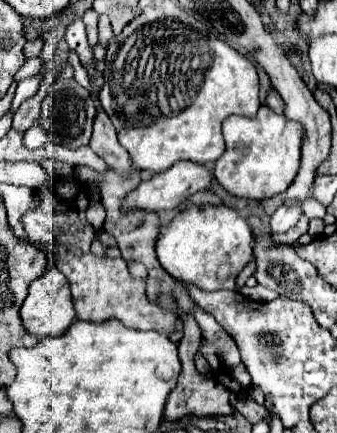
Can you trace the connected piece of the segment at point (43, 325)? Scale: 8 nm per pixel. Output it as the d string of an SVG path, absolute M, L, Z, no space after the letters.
M48 268L42 276L38 276L30 284L24 306L20 308L20 316L30 334L42 334L42 336L62 336L66 328L74 322L76 310L74 310L70 286L66 276L58 268Z

